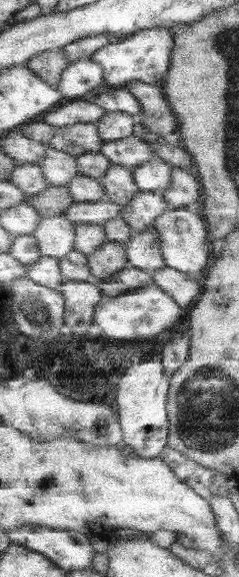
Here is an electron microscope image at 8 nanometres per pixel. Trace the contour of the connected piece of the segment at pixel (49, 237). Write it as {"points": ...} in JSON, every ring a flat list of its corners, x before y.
{"points":[[57,216,54,218,45,217,36,231,35,235,41,243,41,250,44,256,64,259,75,250,78,239,79,224,72,223,66,216]]}

